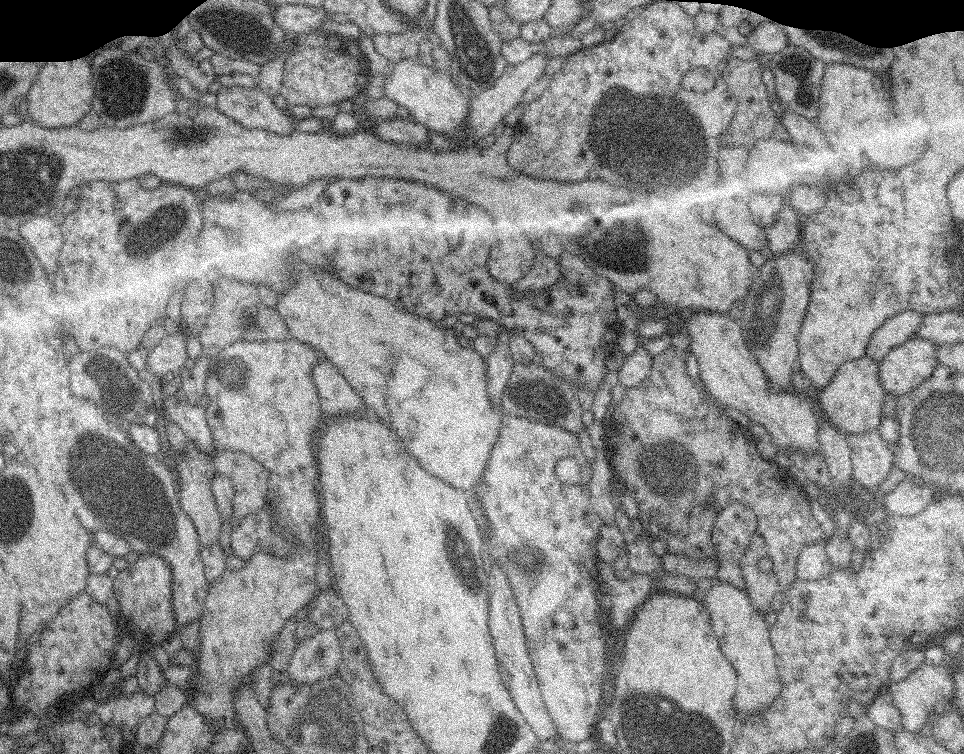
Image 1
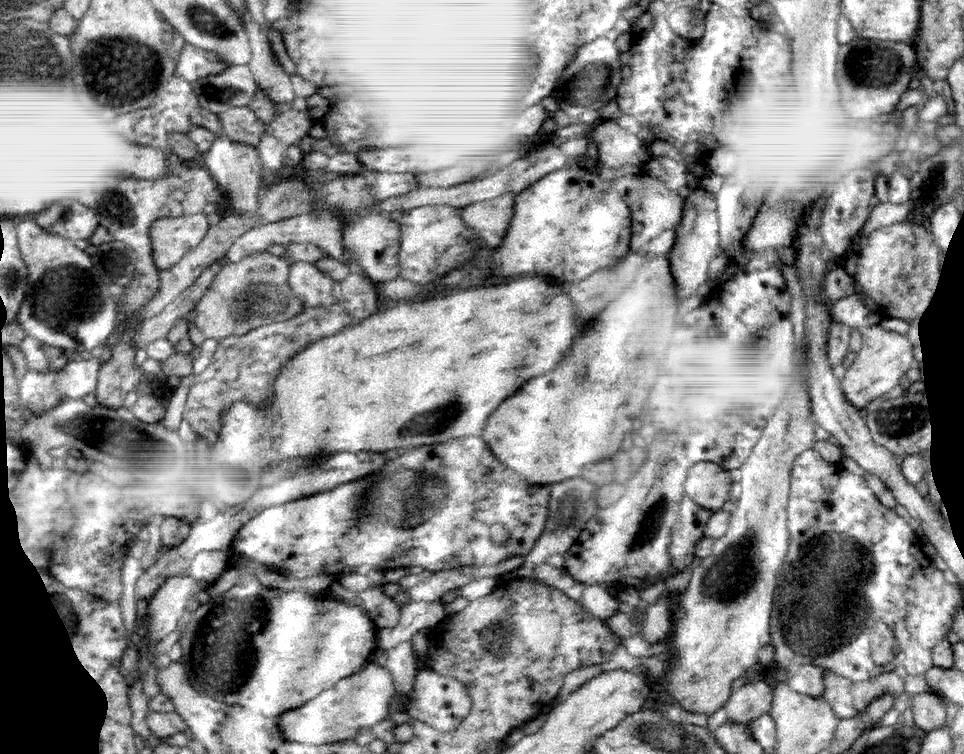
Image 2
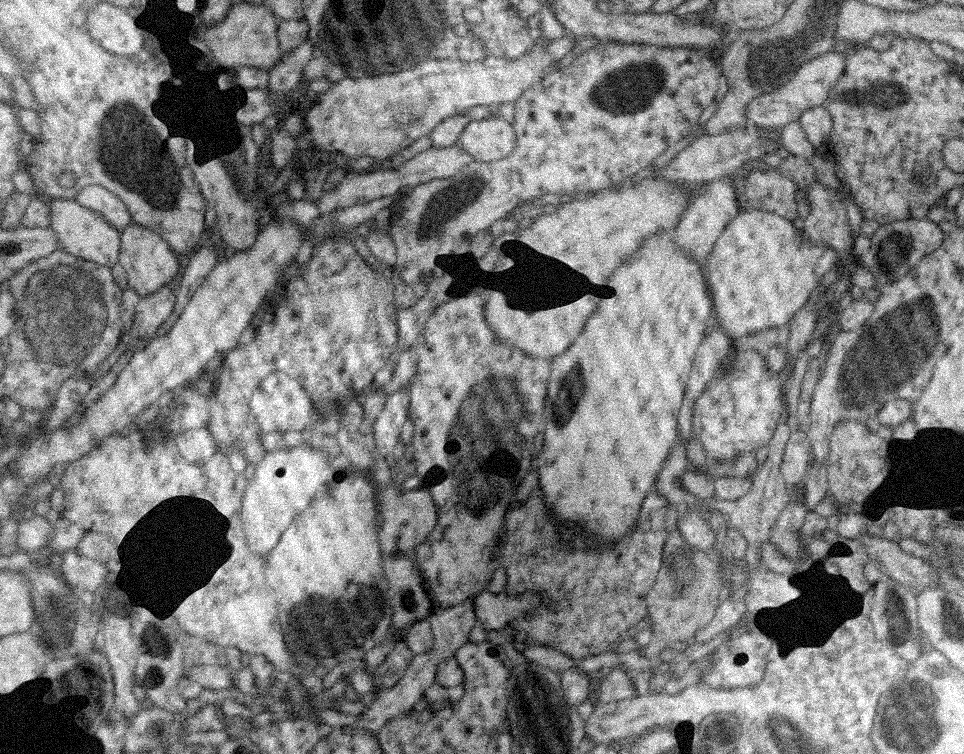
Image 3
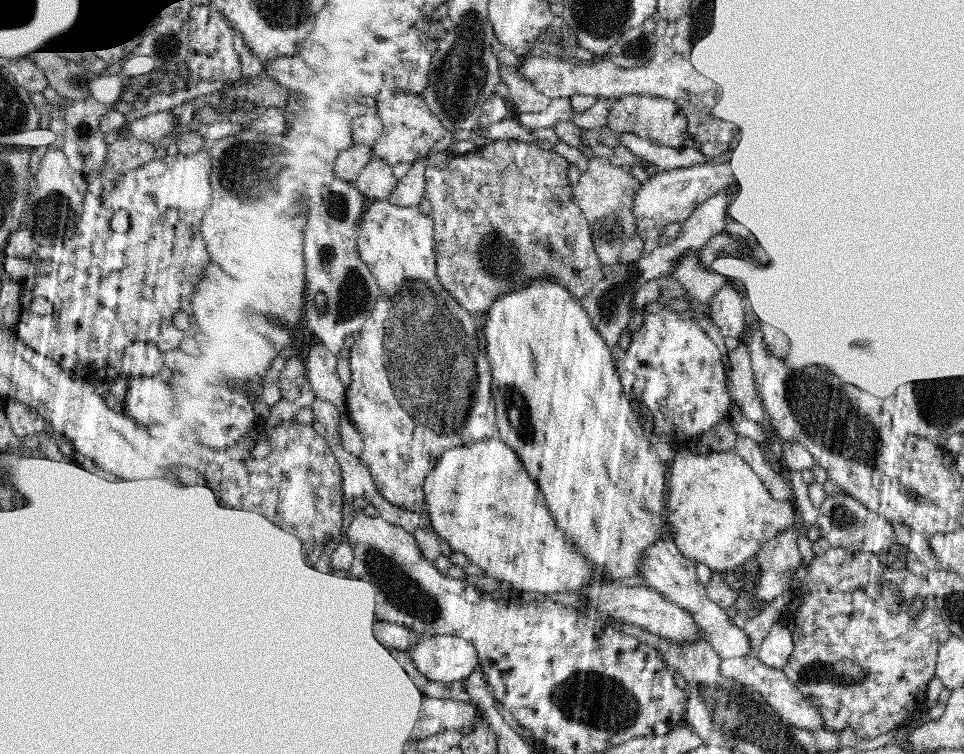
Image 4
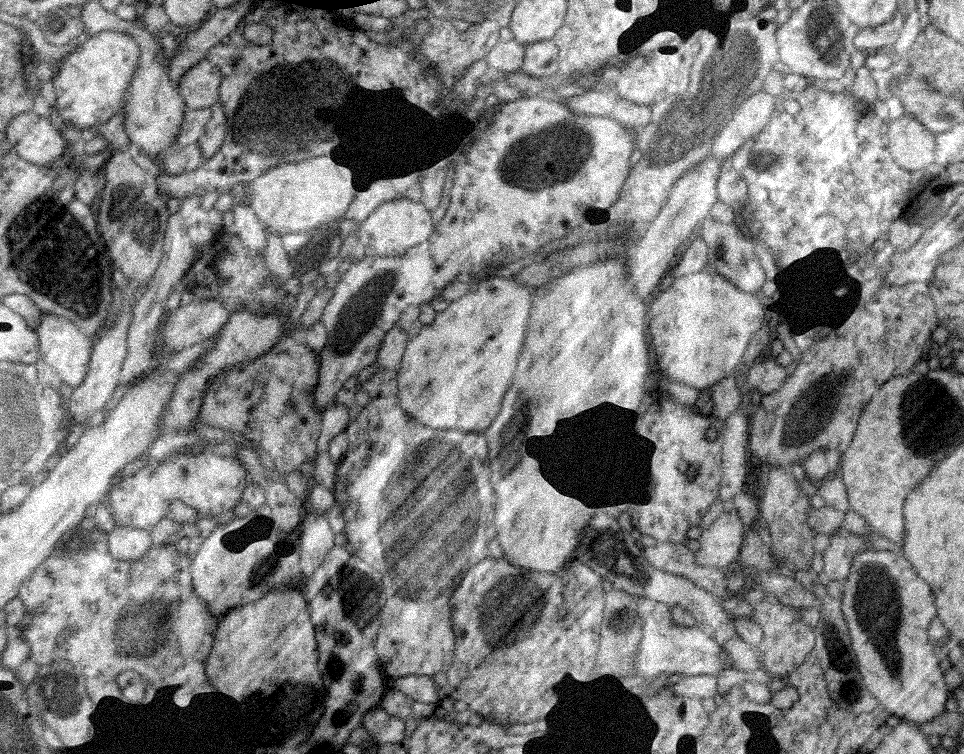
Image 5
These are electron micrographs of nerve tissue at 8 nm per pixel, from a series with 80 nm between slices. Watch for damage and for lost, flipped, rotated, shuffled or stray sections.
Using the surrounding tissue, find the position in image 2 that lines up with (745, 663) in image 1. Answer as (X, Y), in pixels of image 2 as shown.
(305, 717)

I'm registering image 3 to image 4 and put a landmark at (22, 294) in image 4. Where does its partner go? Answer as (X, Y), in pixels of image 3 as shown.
(82, 520)

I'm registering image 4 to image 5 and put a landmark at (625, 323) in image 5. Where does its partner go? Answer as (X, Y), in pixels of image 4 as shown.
(654, 528)

